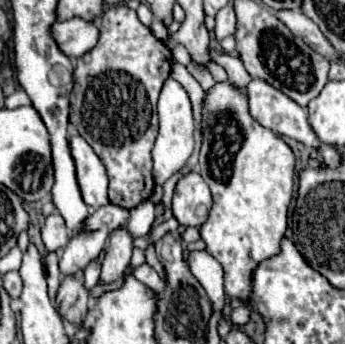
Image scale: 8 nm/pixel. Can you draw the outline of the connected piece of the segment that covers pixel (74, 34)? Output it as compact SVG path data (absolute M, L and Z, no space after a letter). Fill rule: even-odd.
M72 18L66 22L56 22L52 26L58 48L68 58L80 58L86 50L92 50L98 42L98 28L92 22L82 22L82 18Z

